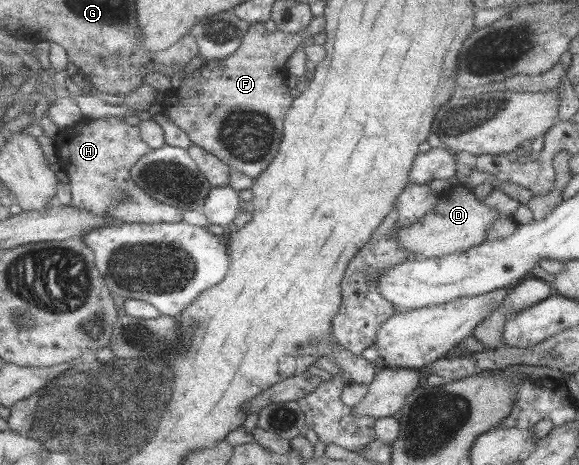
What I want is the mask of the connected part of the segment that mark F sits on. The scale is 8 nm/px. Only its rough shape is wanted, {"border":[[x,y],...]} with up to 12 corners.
{"border":[[251,23],[161,99],[191,145],[250,179],[294,99],[293,34]]}

